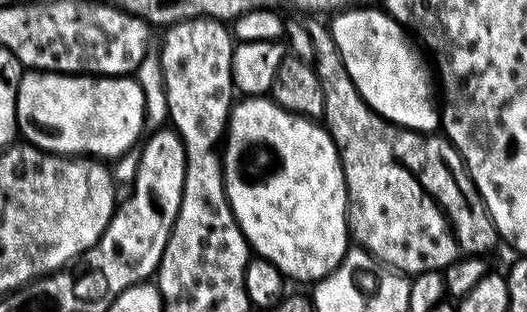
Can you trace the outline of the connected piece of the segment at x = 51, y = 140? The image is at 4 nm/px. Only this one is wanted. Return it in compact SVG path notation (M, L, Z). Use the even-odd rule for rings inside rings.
M26 72L17 87L19 126L27 136L38 136L36 144L50 153L64 154L69 141L77 141L82 137L89 141L89 149L93 152L90 154L109 159L105 157L113 157L131 148L137 137L133 129L116 129L113 126L137 89L133 79L129 75Z

